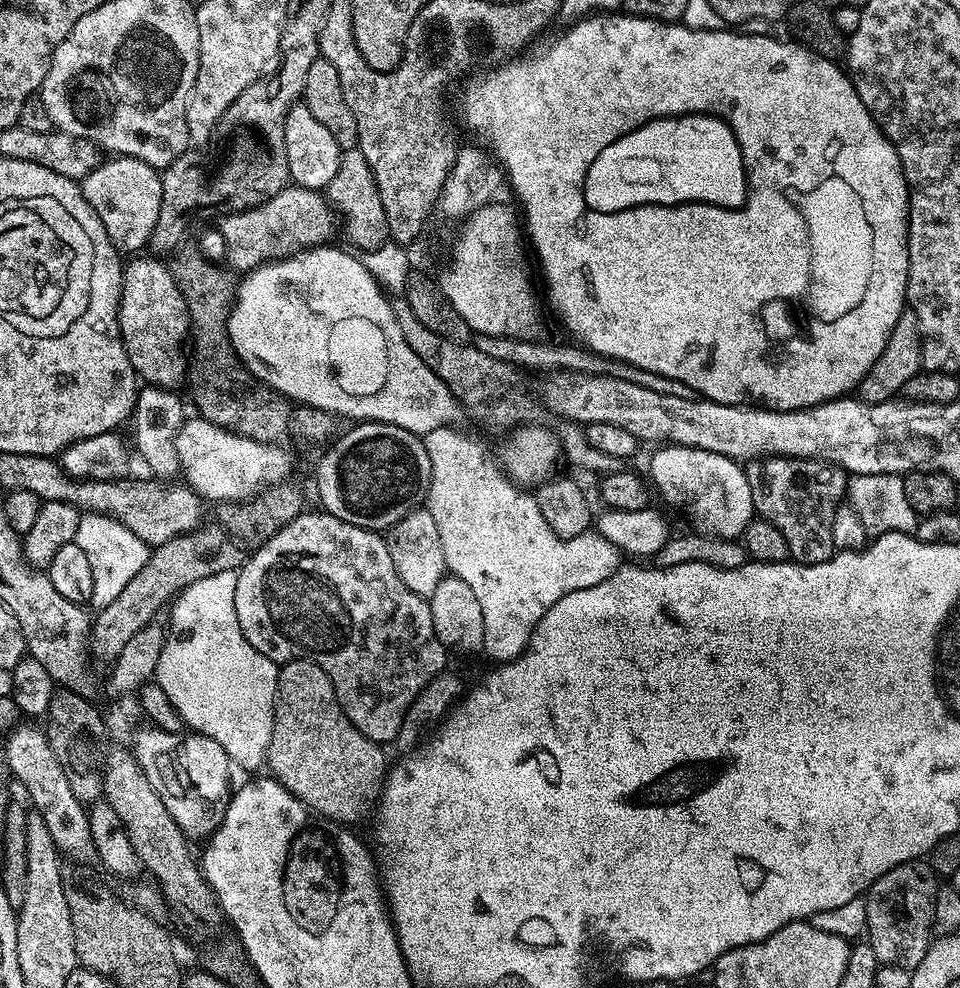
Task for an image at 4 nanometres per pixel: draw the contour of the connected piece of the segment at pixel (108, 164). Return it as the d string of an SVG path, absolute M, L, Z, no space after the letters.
M117 155L108 159L84 177L84 197L98 214L114 247L124 254L136 254L141 251L139 248L148 248L148 239L154 234L154 222L158 222L158 210L162 210L162 176L157 169L133 157Z

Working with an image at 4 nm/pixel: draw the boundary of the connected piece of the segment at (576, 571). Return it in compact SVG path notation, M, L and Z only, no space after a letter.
M455 427L435 428L422 437L432 467L432 480L428 484L426 507L430 514L434 514L434 523L438 525L438 538L442 538L442 554L449 573L452 573L456 568L498 568L498 584L502 584L504 594L506 592L510 594L510 626L506 628L504 636L498 636L498 650L492 650L489 657L514 658L515 656L521 656L529 638L532 636L532 631L536 629L536 624L542 618L542 614L546 614L546 610L550 610L550 606L554 606L554 602L558 602L558 598L562 598L574 590L586 590L586 586L598 586L598 582L606 582L606 578L610 578L610 574L614 574L622 567L622 560L620 560L622 559L622 553L596 530L589 530L565 540L558 534L554 534L554 530L550 530L550 526L546 526L546 518L542 518L542 510L538 510L535 495L528 493L527 496L524 493L527 491L521 490L513 481L509 480L507 475L498 467L497 461L495 464L484 453L484 448L478 441L471 440L470 437L463 436L462 433L455 432L452 428Z

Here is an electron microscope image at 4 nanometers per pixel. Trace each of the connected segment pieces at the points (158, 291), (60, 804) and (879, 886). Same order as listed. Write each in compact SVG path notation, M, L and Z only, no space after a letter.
M152 256L142 257L133 257L124 267L120 336L137 375L149 385L174 390L187 377L188 354L184 352L184 344L191 333L188 301L178 290L171 269L165 263Z
M20 728L8 737L7 771L28 791L35 811L46 822L46 830L50 830L50 838L54 838L54 846L59 850L61 857L72 862L90 862L96 860L94 838L90 834L90 812L79 800L74 798L74 790L70 790L70 782L66 782L66 770L62 770L62 762L54 758L54 750L50 750L50 742L43 731L36 728Z
M923 859L908 860L904 864L894 866L870 885L865 902L866 942L874 950L876 960L881 965L892 965L911 970L918 966L918 962L922 962L922 958L926 958L928 946L934 939L933 904L937 887L938 877L933 872L932 865Z

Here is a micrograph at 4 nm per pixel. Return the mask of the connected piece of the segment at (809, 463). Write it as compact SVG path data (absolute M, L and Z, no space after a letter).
M773 456L765 459L756 468L756 476L748 479L755 515L782 530L782 538L786 538L786 546L790 546L790 557L795 563L821 564L832 559L837 551L831 528L836 509L846 496L845 476L844 469L823 460Z

